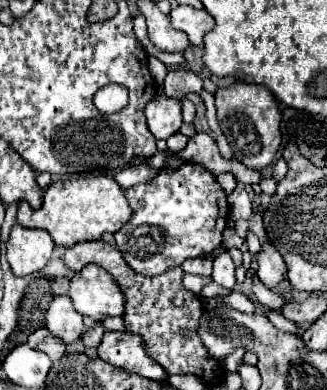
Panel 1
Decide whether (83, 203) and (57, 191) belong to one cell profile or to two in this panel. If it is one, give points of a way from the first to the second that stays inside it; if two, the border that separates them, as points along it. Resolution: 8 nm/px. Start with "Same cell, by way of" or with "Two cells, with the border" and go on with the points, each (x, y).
Same cell, by way of (68, 199)

